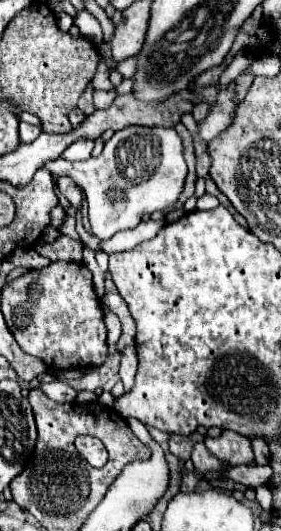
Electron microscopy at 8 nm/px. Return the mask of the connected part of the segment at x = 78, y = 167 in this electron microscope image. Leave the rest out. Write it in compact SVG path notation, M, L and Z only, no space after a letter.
M127 127L117 131L97 159L45 163L53 177L67 175L85 191L89 203L91 231L99 239L111 239L117 231L133 229L141 223L141 215L157 209L173 207L183 191L187 165L183 157L183 141L171 127Z

